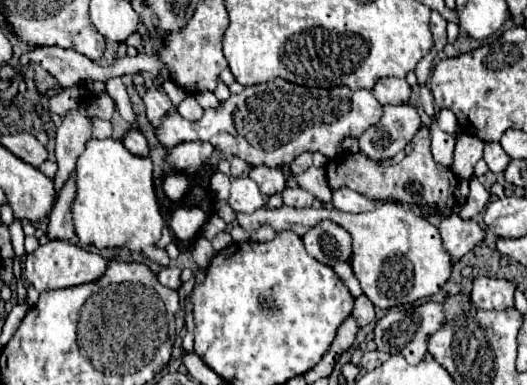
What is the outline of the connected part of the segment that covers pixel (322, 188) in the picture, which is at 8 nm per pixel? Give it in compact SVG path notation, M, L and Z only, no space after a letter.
M306 171L298 177L294 177L298 181L298 185L306 191L310 191L322 205L330 203L332 199L332 191L328 187L328 181L326 181L326 175L322 171Z

